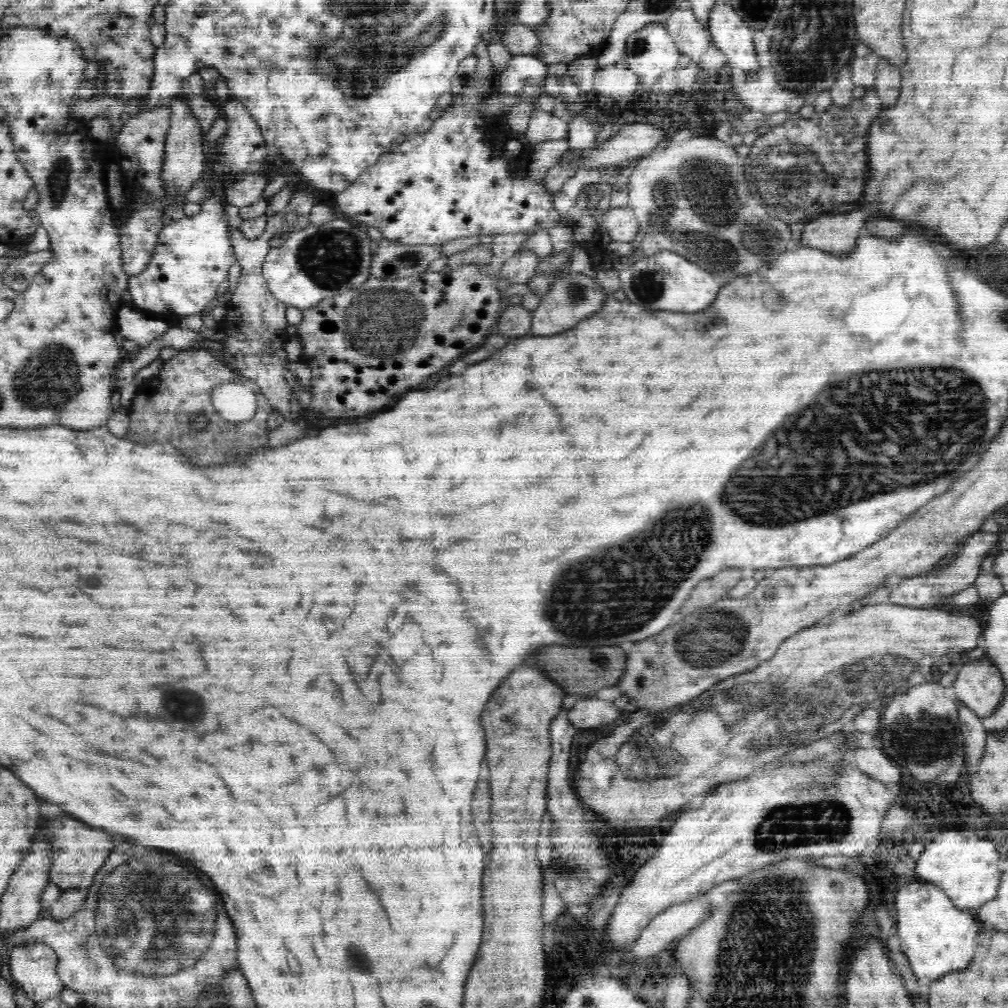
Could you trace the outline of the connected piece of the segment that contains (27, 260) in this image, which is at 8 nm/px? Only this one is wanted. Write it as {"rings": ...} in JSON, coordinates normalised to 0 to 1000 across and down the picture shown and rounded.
{"rings":[[[50,248],[24,252],[17,259],[11,260],[2,274],[3,281],[20,292],[26,286],[30,286],[34,274],[44,266],[44,262],[52,258],[54,258],[54,253]]]}

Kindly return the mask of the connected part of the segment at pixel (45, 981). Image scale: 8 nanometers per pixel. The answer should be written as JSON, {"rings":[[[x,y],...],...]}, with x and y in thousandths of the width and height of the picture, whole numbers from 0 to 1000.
{"rings":[[[44,935],[18,936],[9,941],[11,969],[30,992],[58,990],[63,977],[57,963],[58,946]]]}

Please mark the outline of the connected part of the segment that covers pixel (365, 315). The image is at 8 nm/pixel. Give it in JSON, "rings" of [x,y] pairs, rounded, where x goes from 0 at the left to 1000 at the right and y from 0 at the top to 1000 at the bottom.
{"rings":[[[463,262],[448,268],[405,273],[403,276],[376,277],[365,275],[355,286],[337,289],[332,295],[317,299],[315,303],[300,307],[300,317],[294,330],[300,342],[295,359],[308,363],[309,383],[306,415],[352,415],[375,411],[387,403],[393,393],[419,384],[429,373],[448,357],[478,343],[482,334],[492,326],[492,320],[501,302],[496,299],[494,275],[482,269],[482,263]]]}

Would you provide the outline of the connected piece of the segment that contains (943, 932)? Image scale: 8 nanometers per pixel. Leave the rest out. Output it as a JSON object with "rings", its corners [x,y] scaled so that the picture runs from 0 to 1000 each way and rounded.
{"rings":[[[903,873],[899,879],[891,882],[888,890],[888,901],[890,909],[889,927],[893,932],[893,940],[901,949],[903,959],[905,959],[913,976],[921,978],[925,972],[929,972],[940,964],[954,962],[960,958],[960,952],[966,950],[968,929],[972,923],[968,911],[964,909],[966,906],[962,904],[960,907],[960,904],[948,901],[933,880],[921,874]]]}

